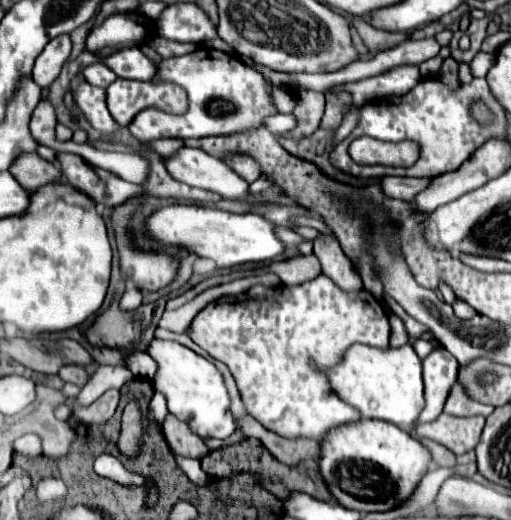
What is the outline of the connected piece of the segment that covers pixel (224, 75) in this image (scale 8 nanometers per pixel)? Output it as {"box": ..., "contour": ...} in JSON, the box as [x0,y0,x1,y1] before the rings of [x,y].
{"box":[128,47,278,143],"contour":[[[200,47],[194,53],[164,59],[160,63],[156,79],[174,81],[186,89],[190,99],[190,109],[184,115],[170,115],[164,111],[148,109],[140,111],[134,117],[134,123],[128,125],[130,133],[142,143],[168,139],[168,137],[210,137],[210,135],[226,135],[226,133],[244,133],[246,129],[258,129],[264,125],[264,119],[276,115],[278,109],[270,99],[270,87],[264,77],[244,65],[238,57],[232,57],[222,51]]]}

